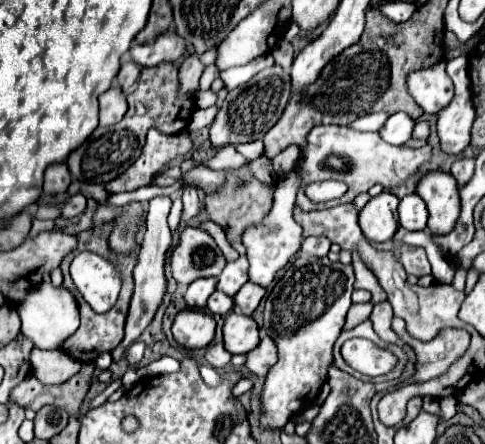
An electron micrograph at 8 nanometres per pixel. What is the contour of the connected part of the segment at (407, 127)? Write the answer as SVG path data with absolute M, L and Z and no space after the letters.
M395 113L387 119L387 123L379 129L381 139L391 143L391 145L403 145L405 141L411 139L415 121L407 113Z

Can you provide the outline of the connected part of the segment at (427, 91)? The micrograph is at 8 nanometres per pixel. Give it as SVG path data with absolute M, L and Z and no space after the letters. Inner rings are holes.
M445 61L409 73L407 91L425 113L439 113L447 107L454 96L454 85L445 73Z

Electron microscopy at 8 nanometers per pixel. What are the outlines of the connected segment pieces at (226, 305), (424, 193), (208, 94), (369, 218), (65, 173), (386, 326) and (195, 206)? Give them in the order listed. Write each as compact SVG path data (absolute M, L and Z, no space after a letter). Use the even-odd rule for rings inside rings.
M215 291L207 301L207 309L217 315L227 315L233 309L233 299L221 291Z
M429 171L417 181L415 193L429 209L427 229L435 235L449 233L455 227L461 209L457 181L453 181L453 175L445 171Z
M209 89L209 91L197 91L197 93L195 93L195 101L197 101L197 105L199 105L201 109L211 107L211 105L215 105L215 101L217 101L217 93L213 93L211 89Z
M383 191L359 211L359 227L369 241L383 243L395 235L399 223L393 209L397 209L397 205L399 199L393 193Z
M55 163L45 169L45 185L43 185L45 195L65 193L69 185L71 185L71 173L65 163Z
M389 301L375 303L373 313L371 313L371 321L373 321L375 333L377 333L385 343L395 343L395 345L403 347L405 343L403 343L403 341L395 335L395 331L391 329L391 317L393 317L393 311L391 311Z
M185 185L183 187L183 205L185 205L185 209L183 209L183 221L195 217L203 209L203 203L199 201L199 193L197 191L199 191L197 185Z

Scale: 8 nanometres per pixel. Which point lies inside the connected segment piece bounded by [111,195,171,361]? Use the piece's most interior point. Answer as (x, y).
(149, 278)

